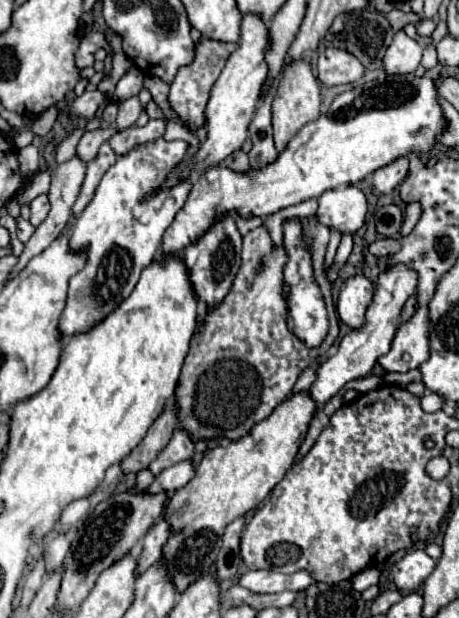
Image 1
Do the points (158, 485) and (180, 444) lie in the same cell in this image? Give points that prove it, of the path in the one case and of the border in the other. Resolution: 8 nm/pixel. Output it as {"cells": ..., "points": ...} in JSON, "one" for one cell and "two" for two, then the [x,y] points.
{"cells":"two","points":[[155,477],[158,476],[160,472],[166,470],[166,468],[171,468],[172,466],[174,466],[174,464],[178,464],[178,462],[194,460]]}

